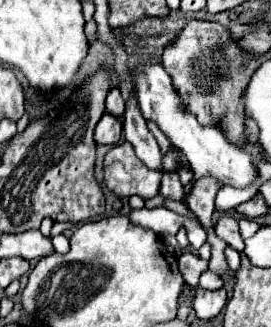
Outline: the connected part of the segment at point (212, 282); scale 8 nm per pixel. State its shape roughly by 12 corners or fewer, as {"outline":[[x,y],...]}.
{"outline":[[206,270],[198,286],[206,290],[220,289],[220,275]]}

